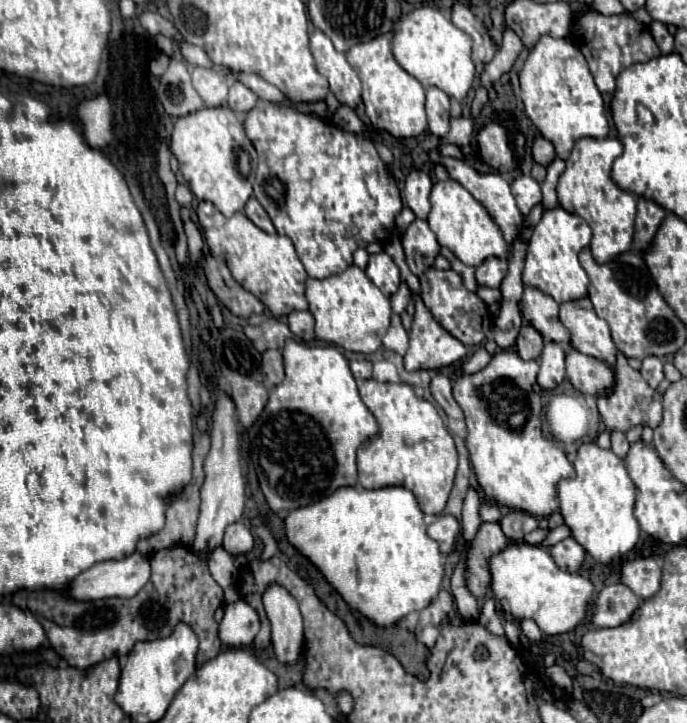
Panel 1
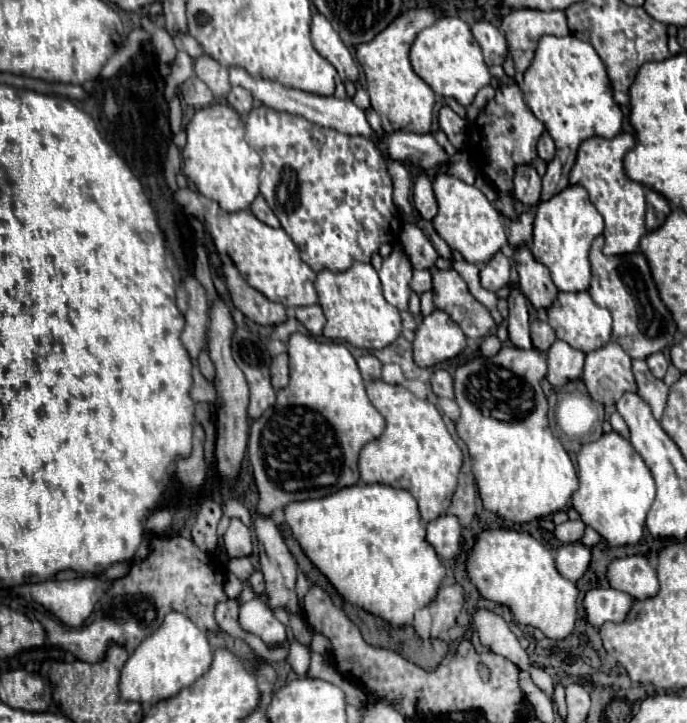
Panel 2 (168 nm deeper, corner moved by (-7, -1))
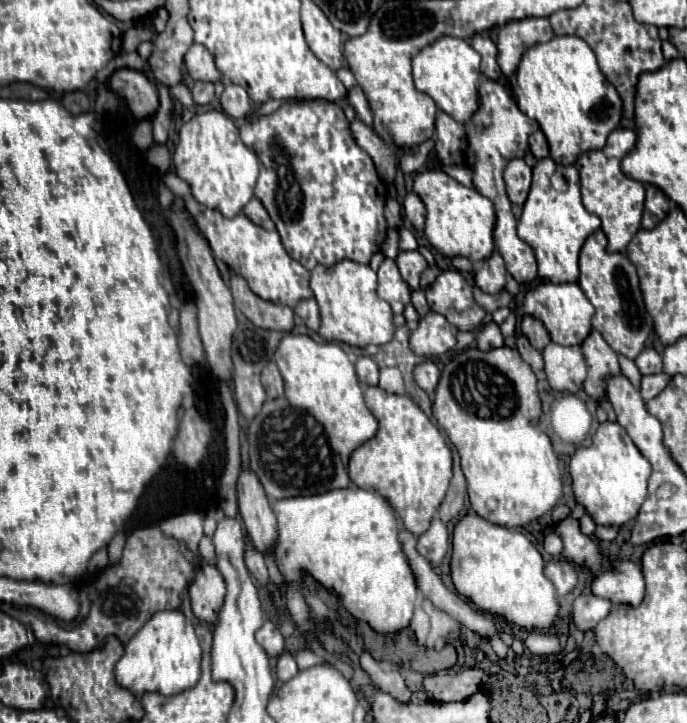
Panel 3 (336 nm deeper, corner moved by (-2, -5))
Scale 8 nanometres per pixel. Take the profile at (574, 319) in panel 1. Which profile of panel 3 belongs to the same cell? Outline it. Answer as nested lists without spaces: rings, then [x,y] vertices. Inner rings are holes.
[[[540,283],[536,287],[530,287],[526,291],[522,309],[524,309],[524,313],[540,319],[544,323],[544,327],[548,329],[552,341],[560,343],[560,345],[580,345],[592,329],[594,307],[586,299],[586,295],[580,291],[578,283],[558,283],[558,285]]]

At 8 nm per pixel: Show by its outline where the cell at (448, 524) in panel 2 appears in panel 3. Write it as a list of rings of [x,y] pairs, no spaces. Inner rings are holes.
[[[432,519],[430,529],[418,537],[420,555],[424,555],[434,567],[438,567],[446,557],[448,547],[450,547],[450,541],[448,541],[446,525],[440,519]]]

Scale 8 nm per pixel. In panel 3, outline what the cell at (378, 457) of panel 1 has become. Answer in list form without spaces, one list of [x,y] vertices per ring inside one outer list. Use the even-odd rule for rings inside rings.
[[[368,387],[364,401],[380,427],[372,439],[350,455],[350,479],[358,487],[382,495],[394,507],[404,527],[414,535],[422,535],[430,527],[430,519],[448,491],[452,453],[440,431],[410,397],[386,393],[380,387]]]

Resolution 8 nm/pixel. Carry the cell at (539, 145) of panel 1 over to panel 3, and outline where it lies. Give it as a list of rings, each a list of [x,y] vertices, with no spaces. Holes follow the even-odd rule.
[[[540,129],[530,135],[530,151],[534,153],[536,159],[548,157],[548,141],[546,141],[546,137],[544,137],[544,133]]]

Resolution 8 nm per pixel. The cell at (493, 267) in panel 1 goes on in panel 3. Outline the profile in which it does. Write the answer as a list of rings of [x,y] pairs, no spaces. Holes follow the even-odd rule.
[[[496,251],[484,261],[484,265],[476,273],[474,281],[484,293],[498,293],[498,291],[504,289],[504,285],[506,285],[506,267],[504,267],[502,257]]]

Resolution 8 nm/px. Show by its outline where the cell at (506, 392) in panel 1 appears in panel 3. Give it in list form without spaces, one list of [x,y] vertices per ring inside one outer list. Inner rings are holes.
[[[506,345],[490,351],[470,347],[458,353],[442,369],[432,413],[460,453],[460,465],[468,483],[470,505],[478,515],[496,525],[514,529],[526,527],[530,521],[540,519],[544,513],[558,505],[558,499],[562,497],[562,469],[558,465],[556,453],[552,451],[548,435],[538,427],[542,409],[536,389],[536,375],[516,349]]]

